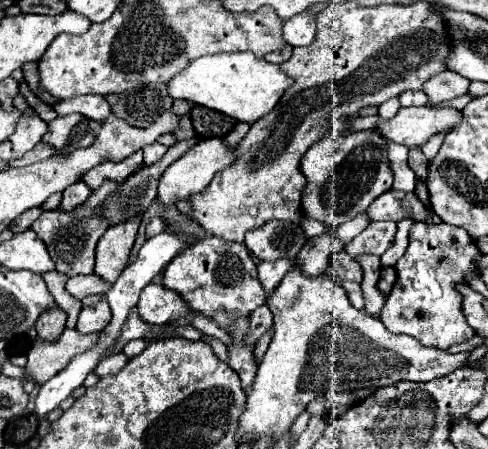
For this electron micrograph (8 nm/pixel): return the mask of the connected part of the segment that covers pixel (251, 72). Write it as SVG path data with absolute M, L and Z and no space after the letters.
M232 52L210 54L194 60L188 68L184 68L168 82L168 92L174 98L184 98L188 102L224 112L234 120L254 124L278 104L278 100L290 86L292 78L288 78L278 64L256 60L252 52Z

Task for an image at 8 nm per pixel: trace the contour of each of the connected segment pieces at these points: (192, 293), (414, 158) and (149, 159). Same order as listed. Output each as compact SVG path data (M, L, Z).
M206 236L184 248L164 270L164 286L176 290L192 310L214 316L218 308L250 316L252 310L266 302L266 292L256 276L256 264L244 244L226 242L224 238Z
M410 148L410 158L408 158L408 164L410 164L410 168L416 172L416 176L422 180L422 182L426 182L426 174L428 174L428 160L424 158L424 154L422 154L422 150L420 148Z
M152 144L152 146L148 146L148 148L144 148L144 164L154 164L154 162L158 162L164 154L166 154L166 146L162 146L162 144Z

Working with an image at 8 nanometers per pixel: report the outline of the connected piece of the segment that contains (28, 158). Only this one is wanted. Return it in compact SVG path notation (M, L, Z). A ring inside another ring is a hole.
M38 142L32 152L24 154L24 156L22 156L20 160L16 160L16 162L10 162L10 166L26 166L26 164L32 164L34 160L46 160L46 158L52 156L52 152L54 152L54 146L44 144L44 142Z

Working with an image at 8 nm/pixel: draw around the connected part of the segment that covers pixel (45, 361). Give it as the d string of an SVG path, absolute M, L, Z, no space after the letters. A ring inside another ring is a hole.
M66 328L66 332L56 342L44 342L36 338L28 352L28 364L26 364L28 380L44 384L60 370L64 370L74 356L94 348L98 338L100 332L82 334L76 328Z

